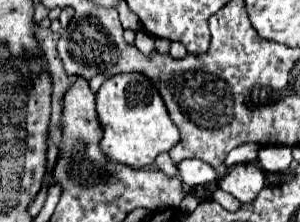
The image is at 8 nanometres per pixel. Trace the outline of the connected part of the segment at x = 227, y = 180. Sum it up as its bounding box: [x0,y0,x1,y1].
[219,163,265,203]

